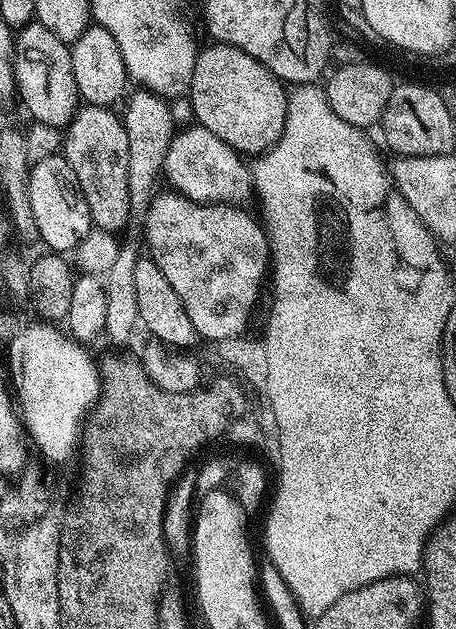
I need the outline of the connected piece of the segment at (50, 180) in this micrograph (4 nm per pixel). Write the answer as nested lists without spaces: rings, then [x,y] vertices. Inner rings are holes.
[[[57,153],[31,166],[28,195],[31,197],[32,214],[39,229],[40,240],[50,246],[47,248],[51,252],[70,253],[81,245],[82,239],[92,228],[88,201],[84,201],[76,173],[72,173],[72,165],[68,165],[65,155]]]

